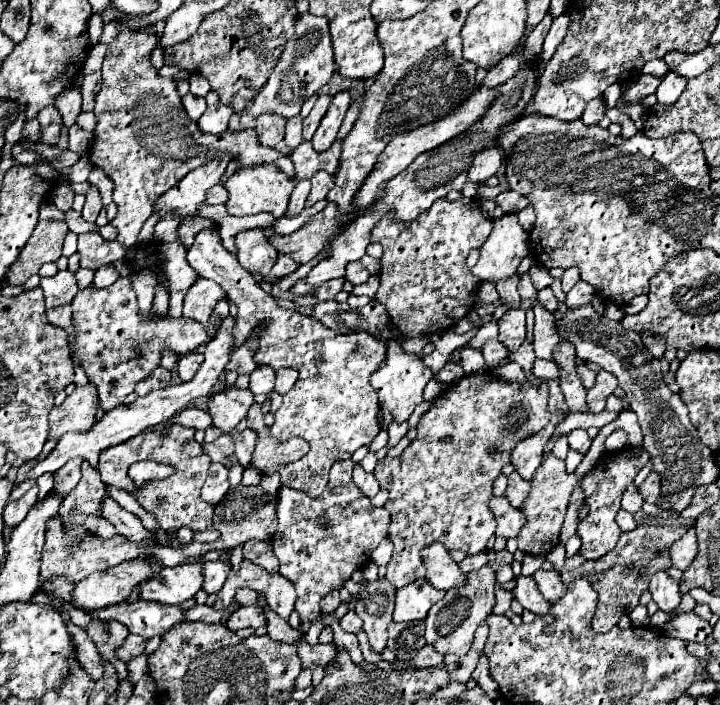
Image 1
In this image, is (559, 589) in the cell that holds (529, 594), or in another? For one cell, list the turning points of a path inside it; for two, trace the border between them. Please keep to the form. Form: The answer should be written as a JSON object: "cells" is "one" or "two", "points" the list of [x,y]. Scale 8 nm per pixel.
{"cells":"two","points":[[533,577],[545,601],[552,604]]}

